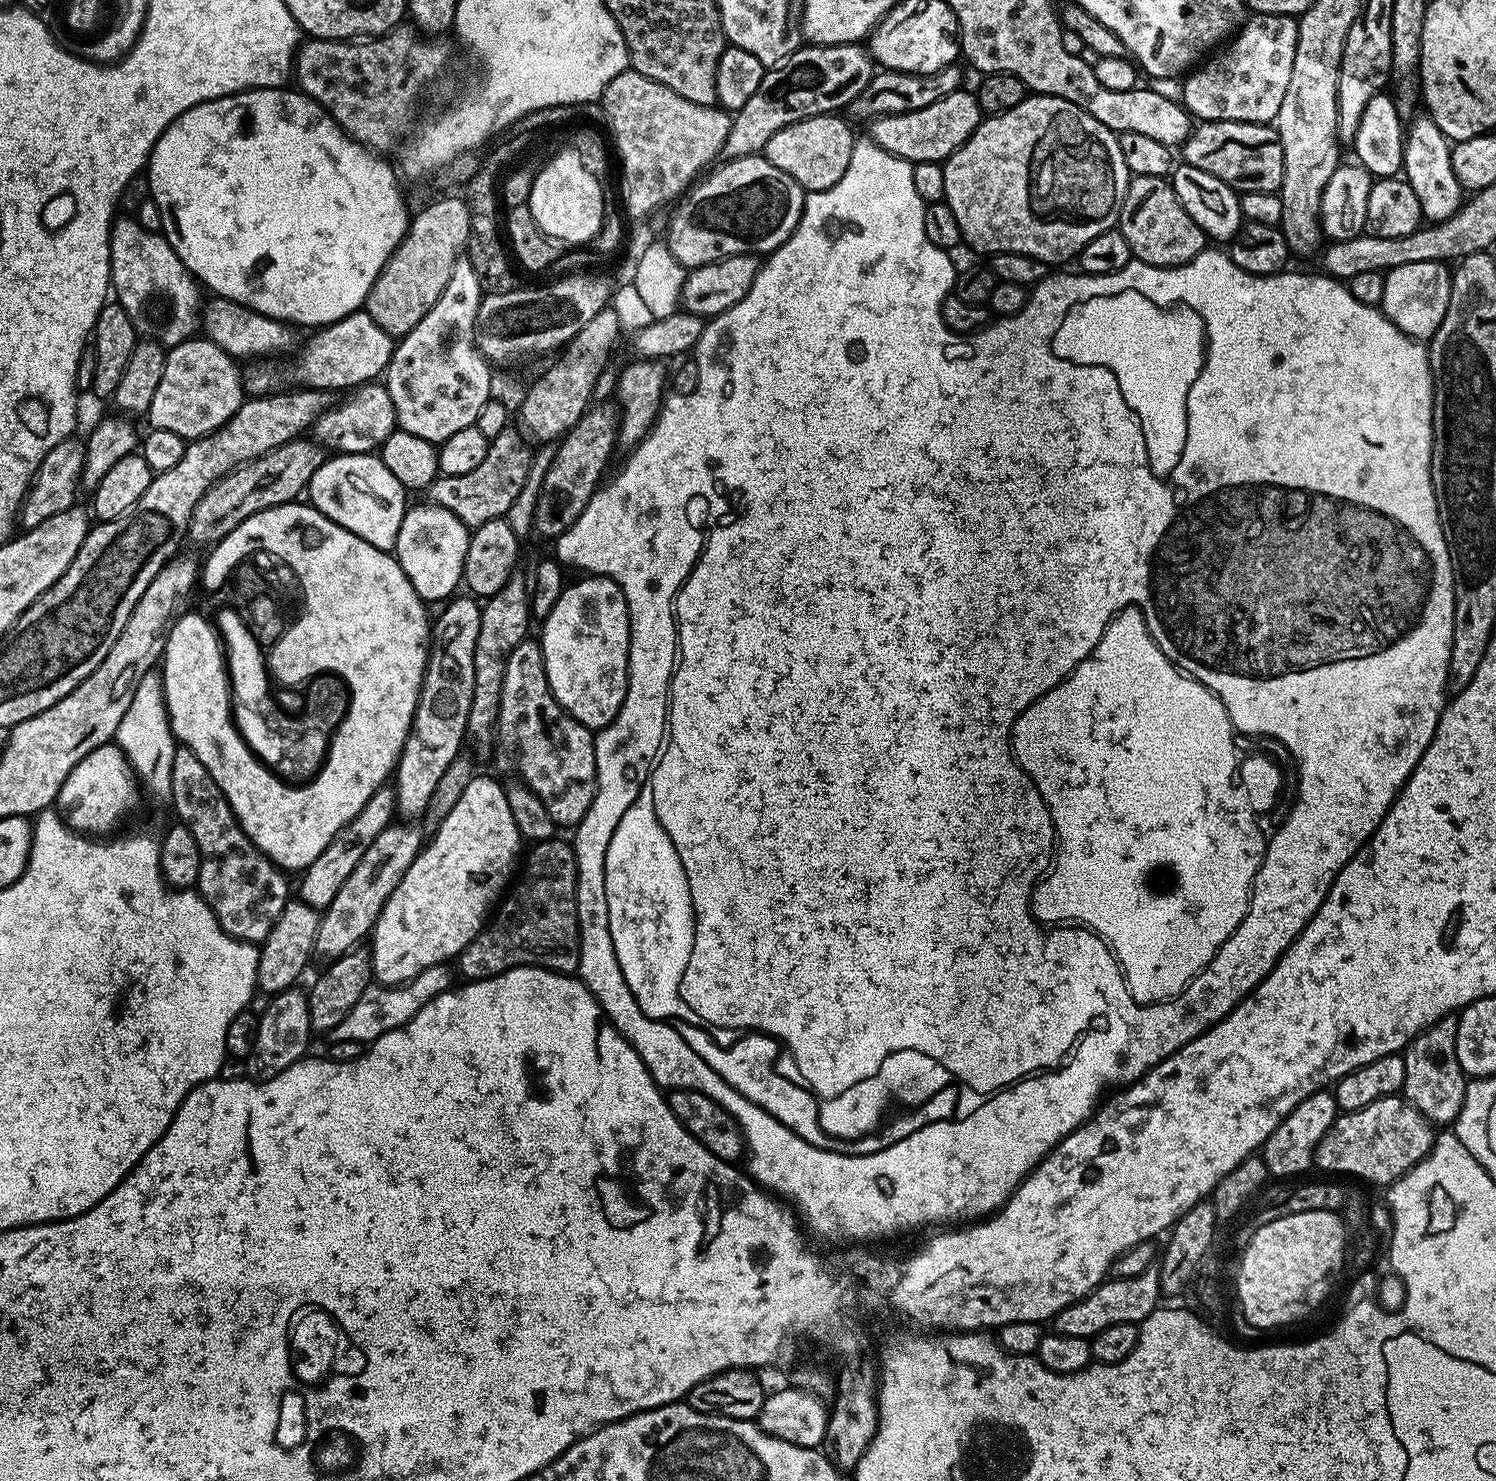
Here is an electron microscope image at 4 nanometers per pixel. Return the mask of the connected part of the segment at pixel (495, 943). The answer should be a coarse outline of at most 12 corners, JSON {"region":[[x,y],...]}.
{"region":[[529,847],[465,981],[579,969],[576,850]]}

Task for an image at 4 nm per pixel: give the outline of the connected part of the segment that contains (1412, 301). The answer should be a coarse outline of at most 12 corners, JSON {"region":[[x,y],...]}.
{"region":[[1447,263],[1384,273],[1379,307],[1398,330],[1431,341],[1450,306]]}

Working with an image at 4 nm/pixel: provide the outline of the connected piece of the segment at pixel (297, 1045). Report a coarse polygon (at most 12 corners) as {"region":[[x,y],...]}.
{"region":[[293,986],[259,1013],[247,1075],[274,1078],[305,1059],[314,1033]]}

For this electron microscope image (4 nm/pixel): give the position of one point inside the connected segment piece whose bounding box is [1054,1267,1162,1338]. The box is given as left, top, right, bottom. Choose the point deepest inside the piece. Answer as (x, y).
(1131, 1300)

